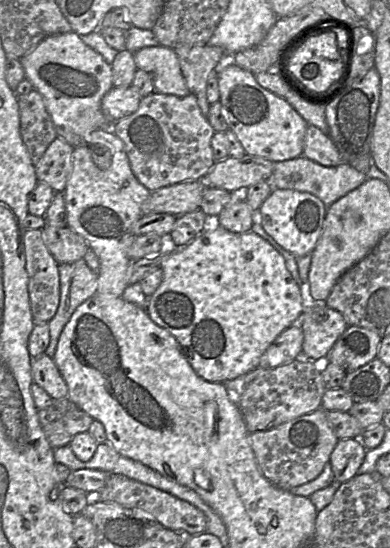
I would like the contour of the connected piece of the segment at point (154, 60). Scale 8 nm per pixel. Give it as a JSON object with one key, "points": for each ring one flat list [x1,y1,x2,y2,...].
{"points":[[160,44,144,47,134,53,134,61,137,69,152,74,154,92,179,97,190,93,174,49]]}

